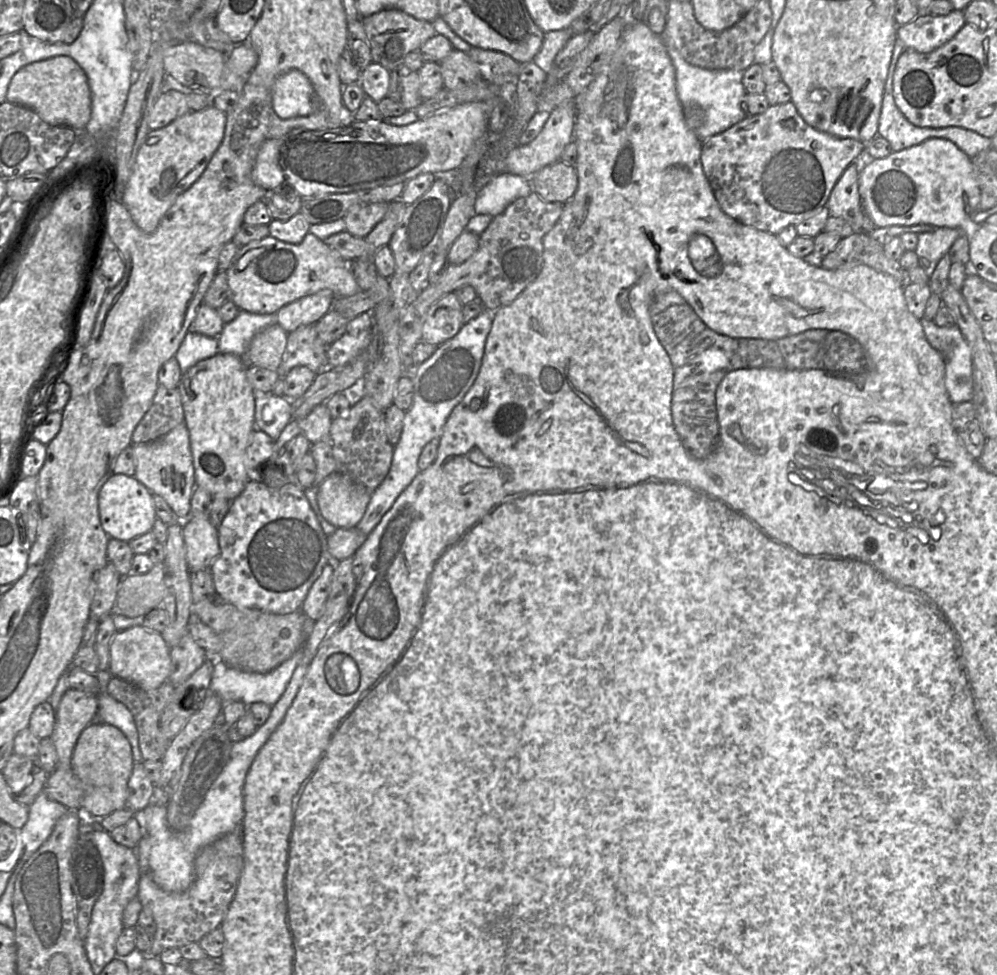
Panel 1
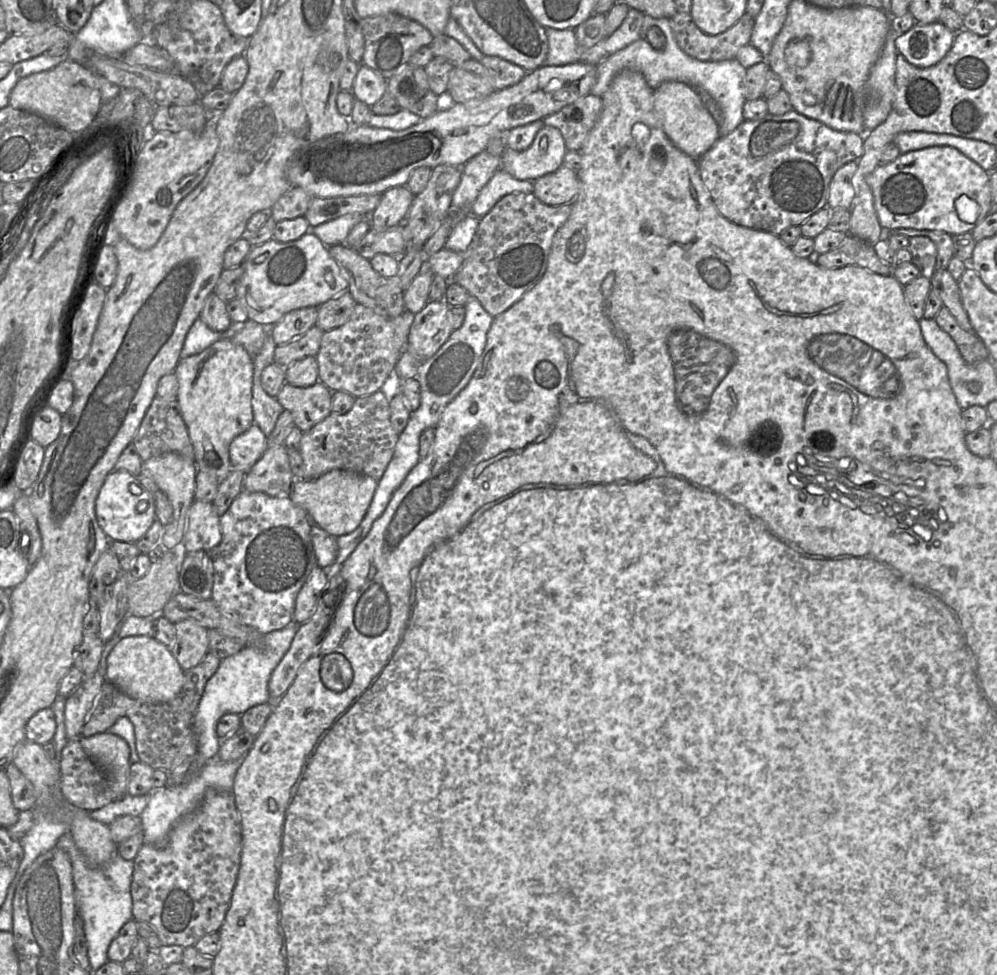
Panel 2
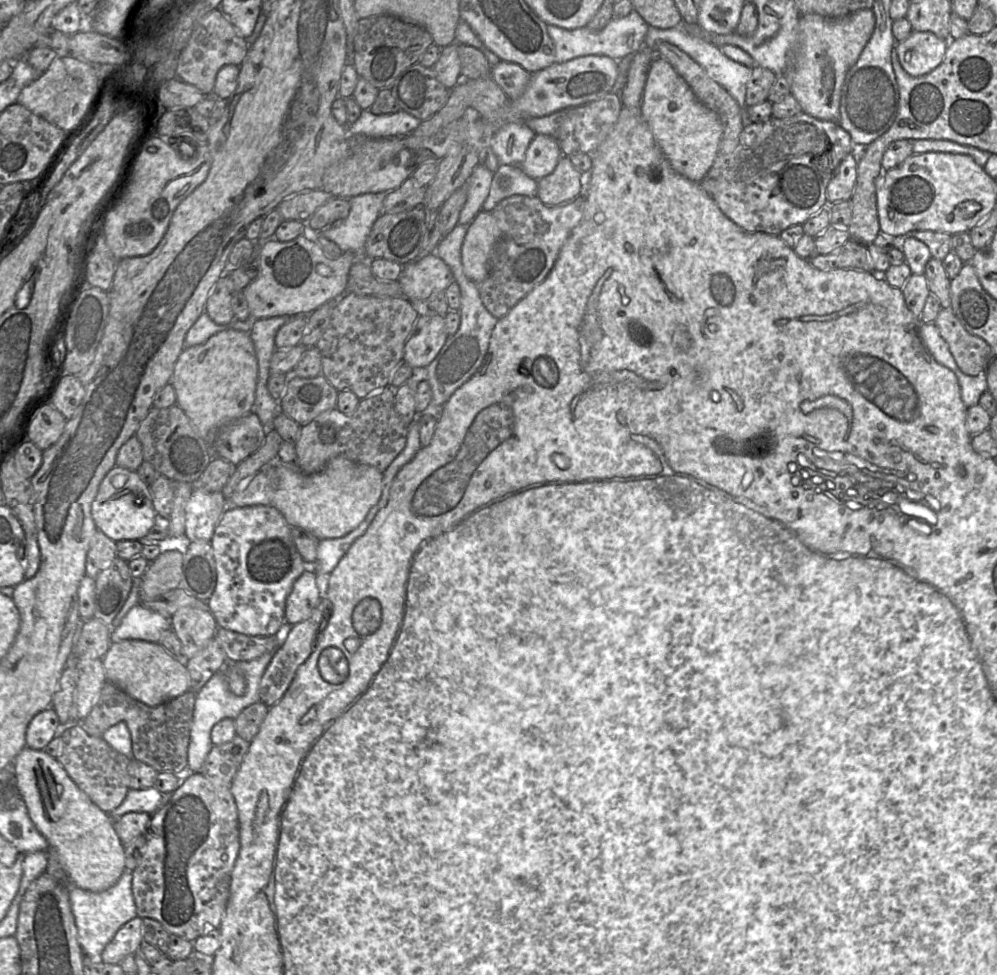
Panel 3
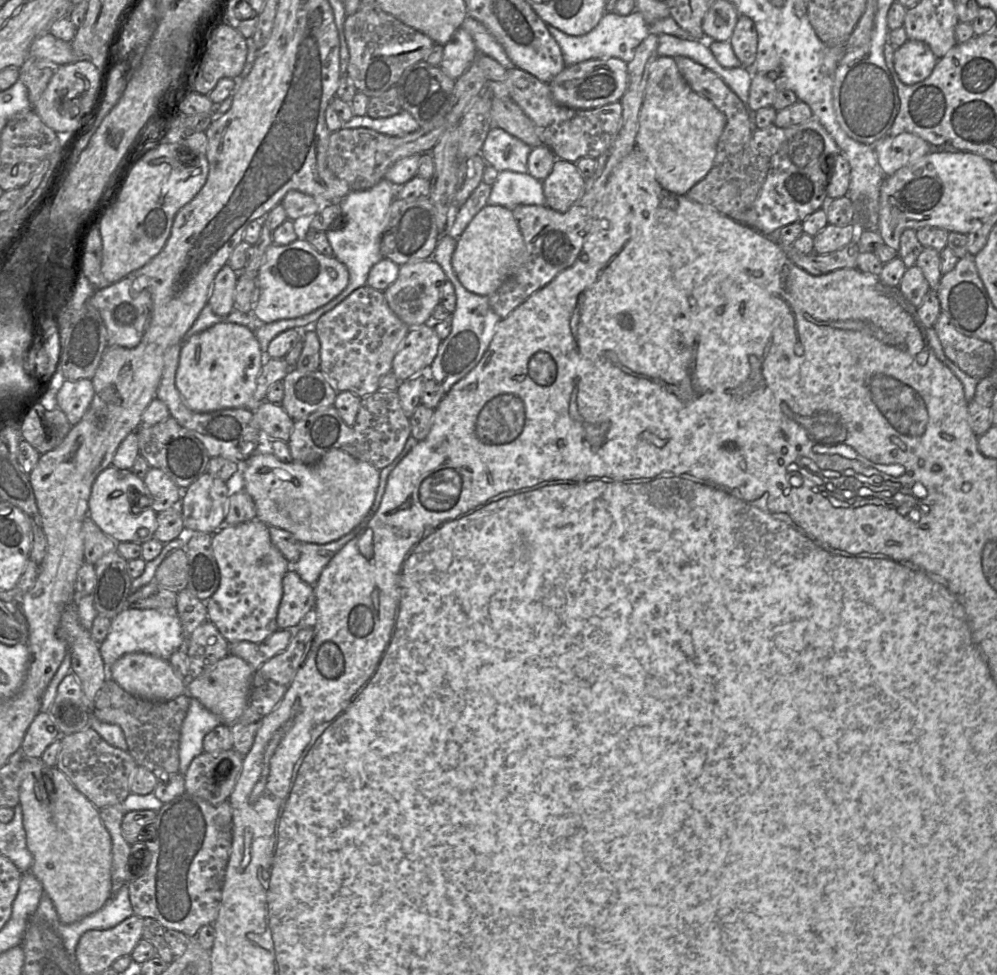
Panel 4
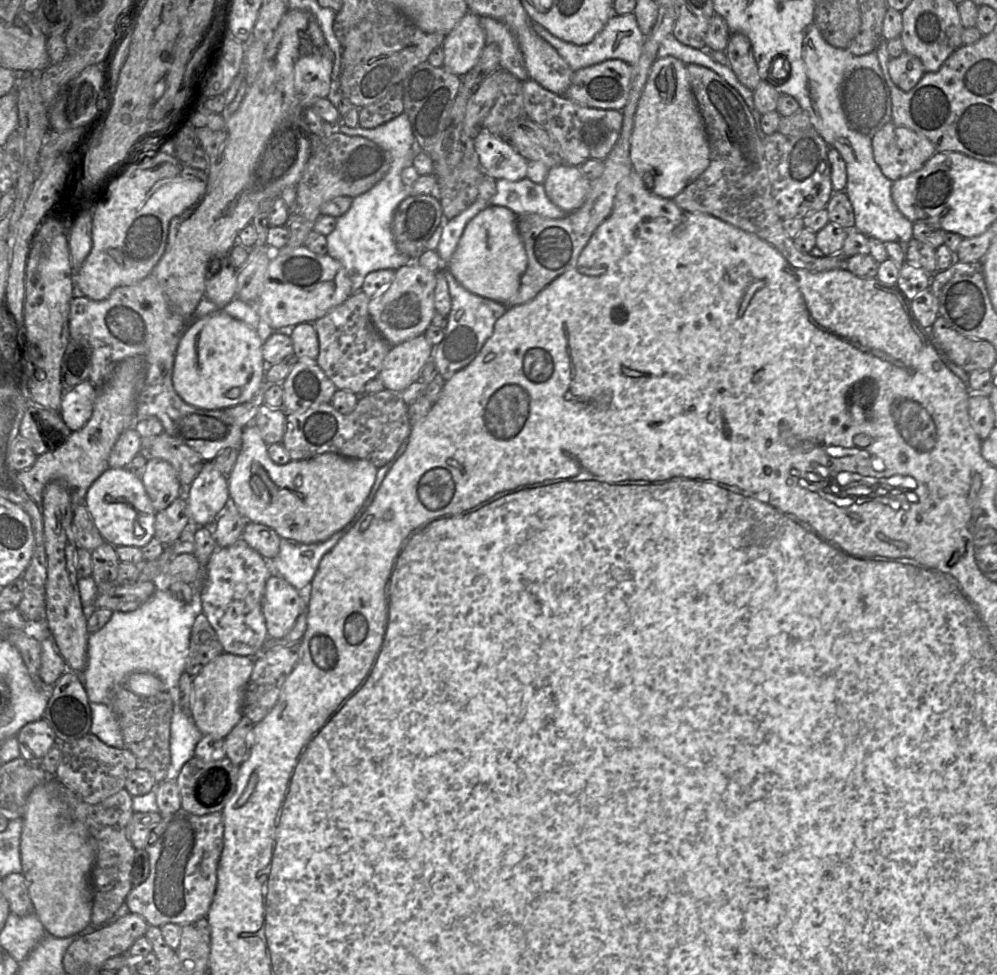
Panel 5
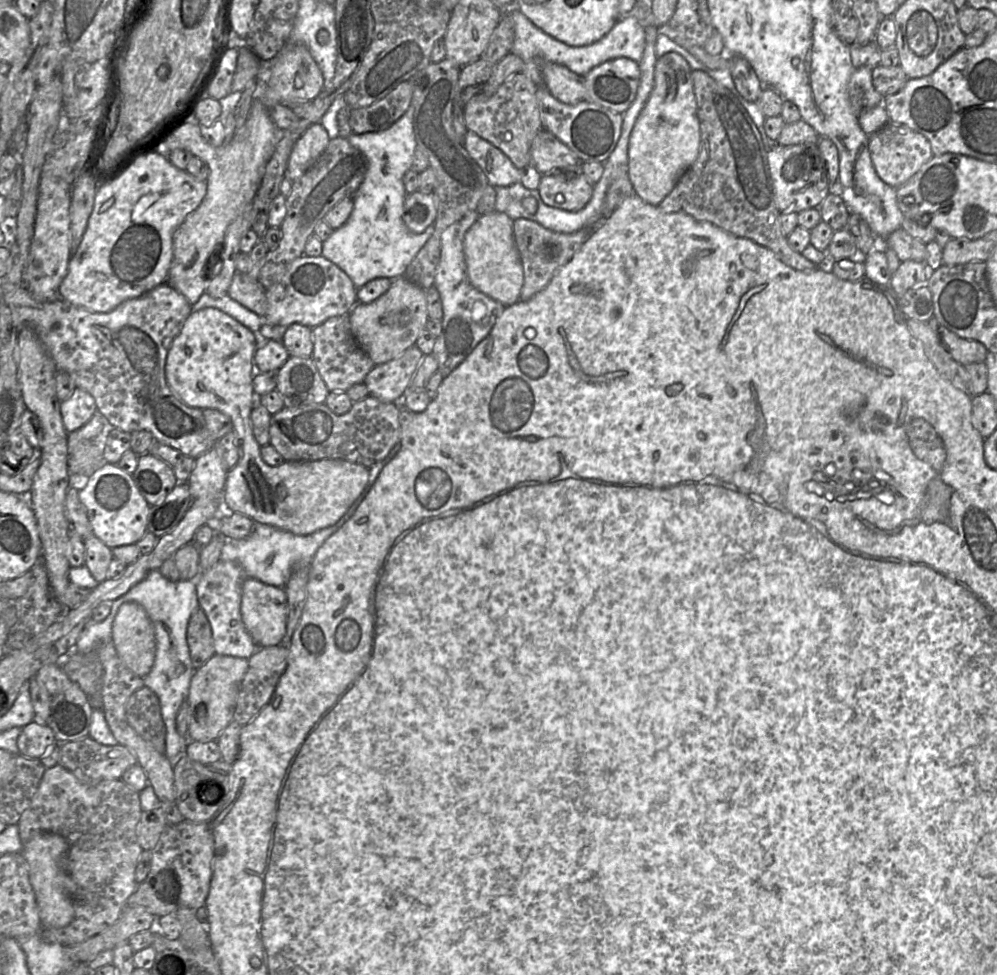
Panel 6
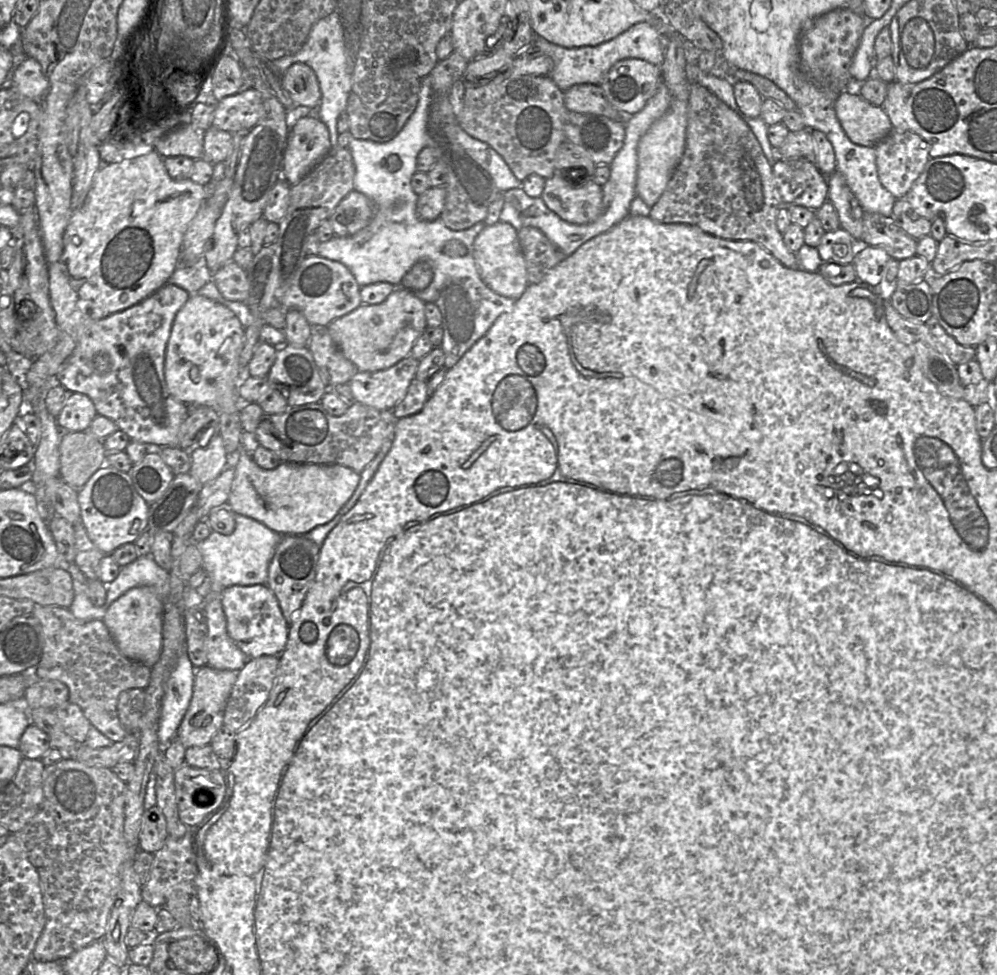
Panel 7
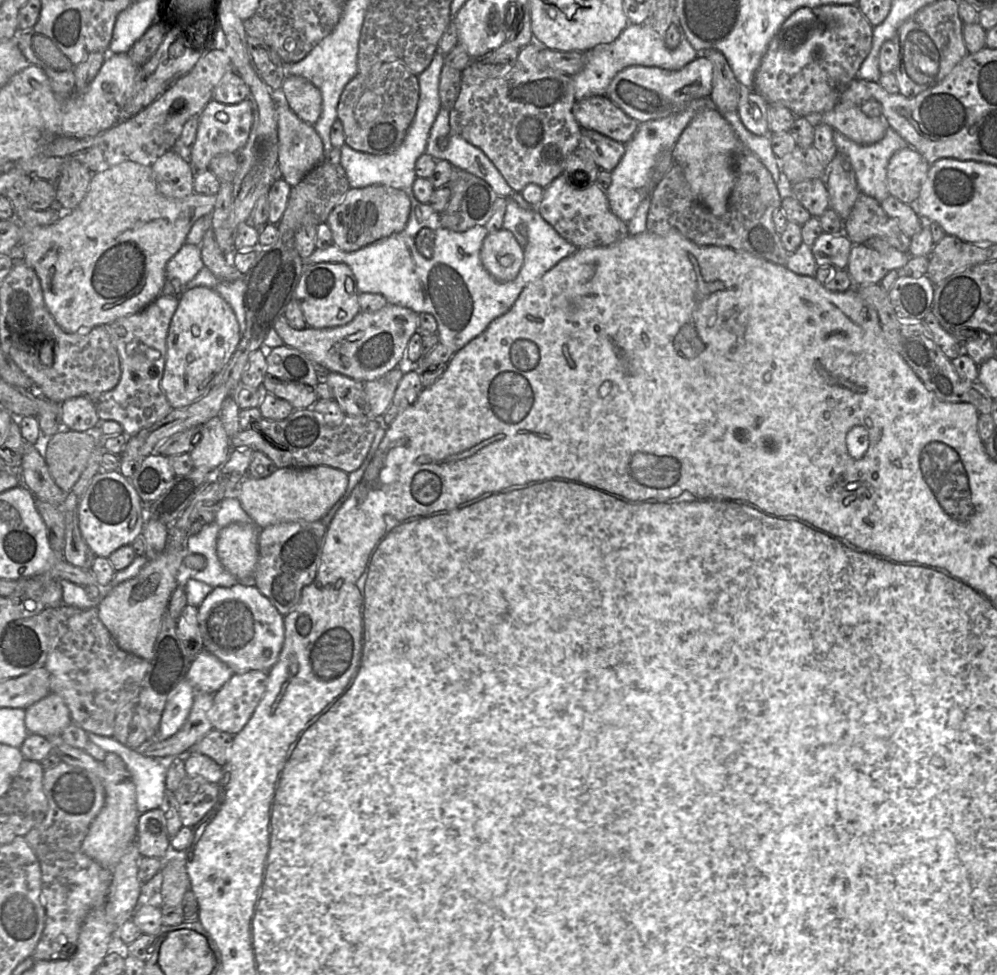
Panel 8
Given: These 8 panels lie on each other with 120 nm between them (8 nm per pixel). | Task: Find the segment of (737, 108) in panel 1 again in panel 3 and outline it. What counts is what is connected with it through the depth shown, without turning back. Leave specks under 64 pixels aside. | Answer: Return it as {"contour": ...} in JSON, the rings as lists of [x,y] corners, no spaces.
{"contour":[[[649,26],[645,36],[644,46],[650,48],[654,53],[656,53],[658,43],[662,41],[668,42],[686,53],[690,58],[698,63],[715,82],[721,85],[735,99],[742,111],[742,122],[744,128],[752,123],[748,116],[748,107],[746,106],[746,88],[748,80],[752,74],[751,68],[731,60],[726,57],[717,46],[714,46],[697,36],[689,35],[680,28],[673,27],[671,29],[663,30]]]}

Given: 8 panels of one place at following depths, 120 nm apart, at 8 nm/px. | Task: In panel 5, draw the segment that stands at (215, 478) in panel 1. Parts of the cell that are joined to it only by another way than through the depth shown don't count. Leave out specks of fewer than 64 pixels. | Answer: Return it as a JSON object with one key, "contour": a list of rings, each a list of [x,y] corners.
{"contour":[[[224,311],[208,314],[187,326],[175,353],[172,382],[176,393],[188,404],[219,410],[248,402],[265,381],[267,364],[262,356],[263,341],[258,332]]]}

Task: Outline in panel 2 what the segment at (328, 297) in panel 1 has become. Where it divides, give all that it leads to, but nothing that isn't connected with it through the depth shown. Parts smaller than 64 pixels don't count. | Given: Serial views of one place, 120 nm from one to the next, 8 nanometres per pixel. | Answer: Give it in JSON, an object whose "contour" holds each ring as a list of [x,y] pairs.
{"contour":[[[316,306],[292,310],[273,325],[271,336],[276,345],[285,344],[307,332],[316,324],[317,317],[318,307]]]}

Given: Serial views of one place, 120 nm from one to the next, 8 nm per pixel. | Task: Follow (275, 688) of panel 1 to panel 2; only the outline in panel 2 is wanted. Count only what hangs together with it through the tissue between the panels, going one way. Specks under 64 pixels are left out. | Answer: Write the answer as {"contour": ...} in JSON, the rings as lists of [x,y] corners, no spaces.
{"contour":[[[292,621],[286,627],[264,635],[258,645],[244,647],[240,652],[221,660],[217,671],[206,683],[193,717],[198,764],[217,756],[222,740],[216,734],[216,727],[222,716],[227,713],[241,716],[256,705],[272,702],[268,691],[269,680],[273,670],[289,650],[299,625],[301,624]]]}

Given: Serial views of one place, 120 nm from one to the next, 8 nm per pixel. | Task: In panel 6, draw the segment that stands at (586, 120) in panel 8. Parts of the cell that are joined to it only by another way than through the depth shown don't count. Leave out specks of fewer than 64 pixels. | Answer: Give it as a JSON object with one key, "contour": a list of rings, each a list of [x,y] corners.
{"contour":[[[545,62],[541,68],[543,85],[560,102],[575,105],[586,96],[585,79],[567,67]]]}

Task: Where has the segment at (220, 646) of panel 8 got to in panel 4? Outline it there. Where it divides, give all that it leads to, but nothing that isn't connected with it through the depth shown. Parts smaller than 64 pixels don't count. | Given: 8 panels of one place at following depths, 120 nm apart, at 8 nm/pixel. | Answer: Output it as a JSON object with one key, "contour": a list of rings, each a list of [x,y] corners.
{"contour":[[[289,569],[282,579],[282,597],[276,613],[278,629],[296,629],[315,619],[314,586]]]}

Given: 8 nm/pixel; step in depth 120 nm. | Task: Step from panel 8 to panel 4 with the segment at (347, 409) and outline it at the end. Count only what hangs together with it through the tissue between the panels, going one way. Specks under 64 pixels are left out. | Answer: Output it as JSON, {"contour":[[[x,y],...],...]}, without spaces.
{"contour":[[[432,322],[410,328],[393,358],[391,372],[400,381],[405,381],[414,374],[428,373],[429,367],[437,355],[441,342],[442,341],[437,335]]]}

